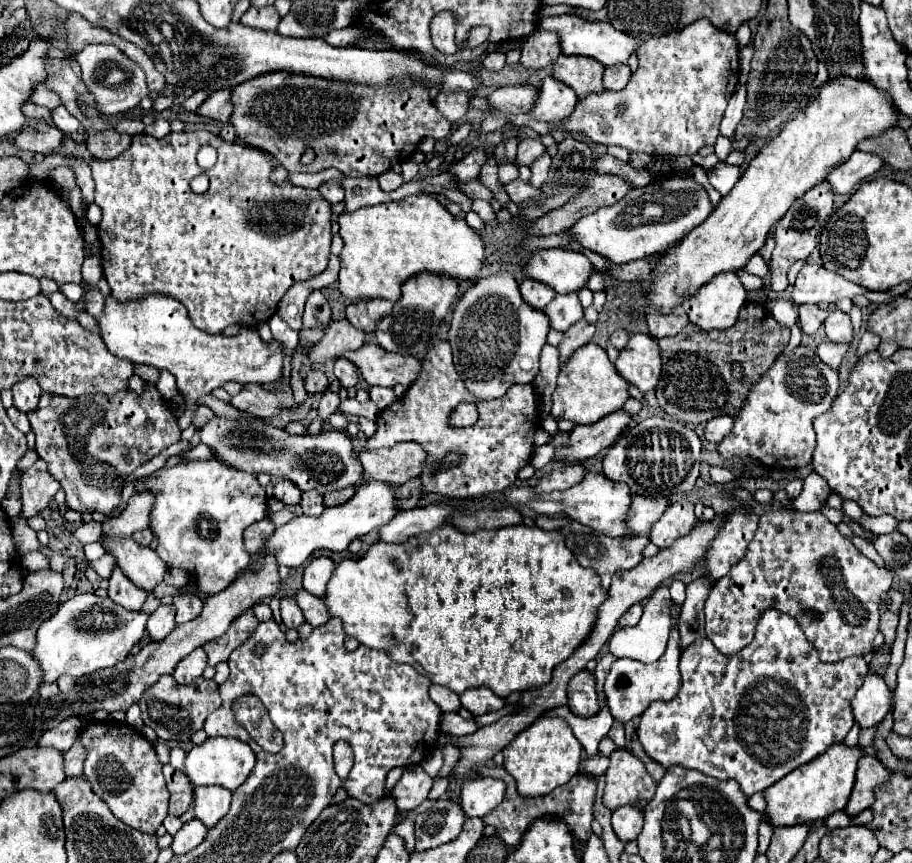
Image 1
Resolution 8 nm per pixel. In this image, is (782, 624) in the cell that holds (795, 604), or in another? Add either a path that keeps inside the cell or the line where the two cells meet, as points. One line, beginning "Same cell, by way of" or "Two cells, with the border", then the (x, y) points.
Two cells, with the border (749, 645), (754, 638), (756, 625), (761, 614), (768, 609), (776, 609), (776, 611), (785, 613), (797, 621), (806, 639), (812, 643), (814, 649)

